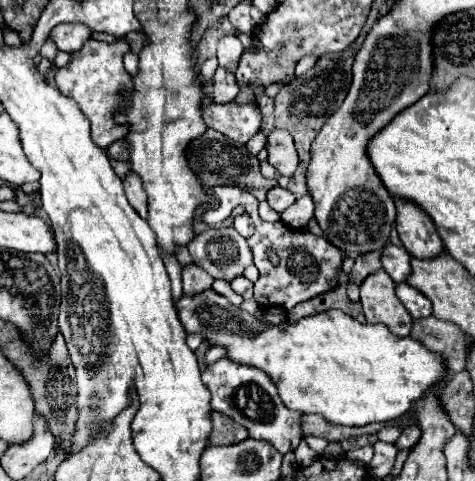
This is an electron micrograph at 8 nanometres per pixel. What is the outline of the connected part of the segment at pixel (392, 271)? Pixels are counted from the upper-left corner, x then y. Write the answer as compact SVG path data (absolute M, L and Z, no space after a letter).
M386 244L382 248L380 262L382 262L382 268L390 274L390 278L394 282L404 282L406 280L406 276L410 272L410 254L402 246Z

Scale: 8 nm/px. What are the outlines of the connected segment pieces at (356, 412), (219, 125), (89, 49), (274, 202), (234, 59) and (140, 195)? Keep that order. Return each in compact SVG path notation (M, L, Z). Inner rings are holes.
M208 288L200 294L182 294L176 300L176 310L182 326L190 334L202 334L212 346L224 346L226 358L236 364L260 368L276 384L282 402L302 414L320 414L330 424L340 426L368 426L374 422L396 420L410 410L410 404L418 400L436 380L440 380L440 364L444 358L424 348L412 338L394 336L384 324L360 324L342 310L326 310L294 324L282 322L278 326L264 324L258 316L230 304L222 294Z
M212 102L204 106L204 122L208 128L222 132L230 140L246 144L260 130L262 114L254 104L238 106L234 102L230 104Z
M86 40L86 44L72 54L72 60L68 66L60 68L56 72L56 84L58 90L64 96L70 96L78 102L82 114L90 120L92 128L92 142L100 148L108 148L112 142L124 138L128 134L128 124L116 124L114 112L122 108L124 102L128 102L124 88L132 88L132 76L124 70L124 54L130 52L130 44L126 40L114 40L114 42L100 42L100 40Z
M274 186L270 192L268 192L268 202L270 202L270 206L274 208L274 210L278 210L278 212L284 212L288 206L292 206L294 204L294 194L290 192L290 190L286 190L286 188L280 188L280 186Z
M224 36L218 44L218 64L228 72L236 72L244 48L236 36Z
M128 172L124 176L124 192L126 192L126 198L128 202L132 204L132 208L142 216L146 218L148 214L148 204L146 204L146 192L142 188L142 182L140 182L140 176L136 176L134 172Z

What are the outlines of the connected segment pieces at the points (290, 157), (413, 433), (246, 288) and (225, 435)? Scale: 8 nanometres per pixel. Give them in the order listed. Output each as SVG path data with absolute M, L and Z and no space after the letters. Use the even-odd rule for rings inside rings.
M272 130L268 134L266 142L266 152L268 152L268 162L282 174L282 176L292 176L298 166L298 154L294 148L294 140L288 130Z
M408 426L408 428L404 428L402 430L402 434L400 434L400 438L396 440L396 448L398 450L404 450L404 448L412 448L416 442L418 442L418 438L420 438L420 430L416 430L414 426Z
M236 276L236 280L232 280L230 284L238 294L244 296L245 300L252 298L252 282L246 276Z
M212 412L212 434L210 434L210 444L236 444L248 438L248 430L240 424L236 424L232 418Z

